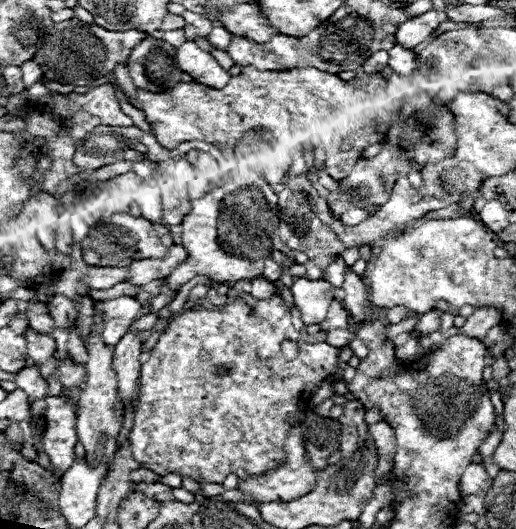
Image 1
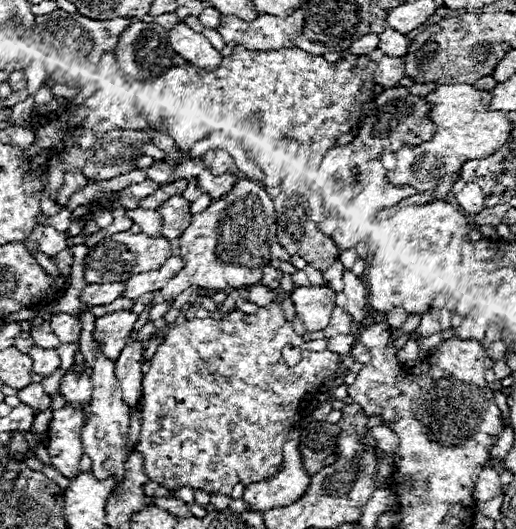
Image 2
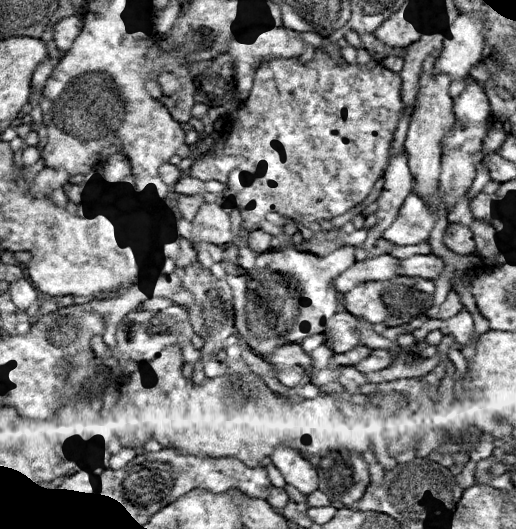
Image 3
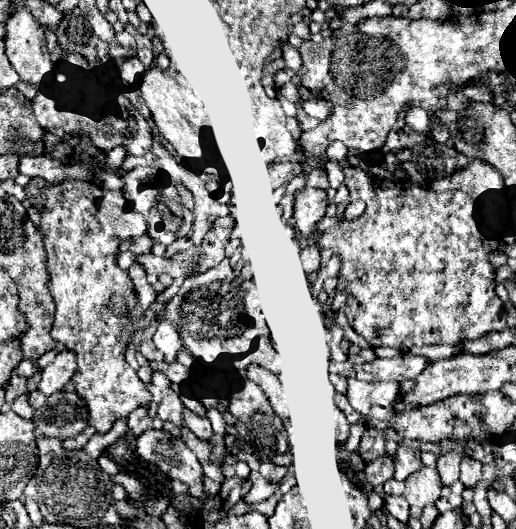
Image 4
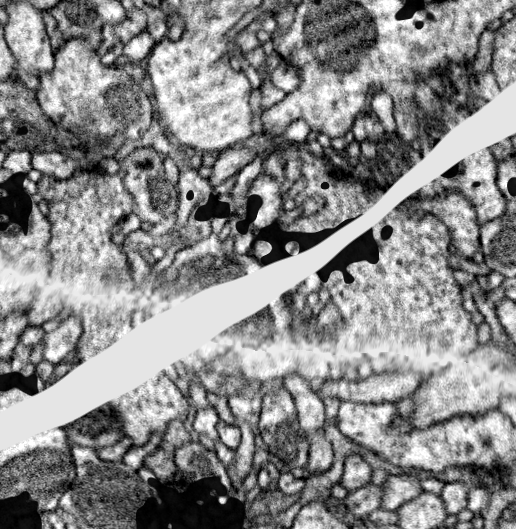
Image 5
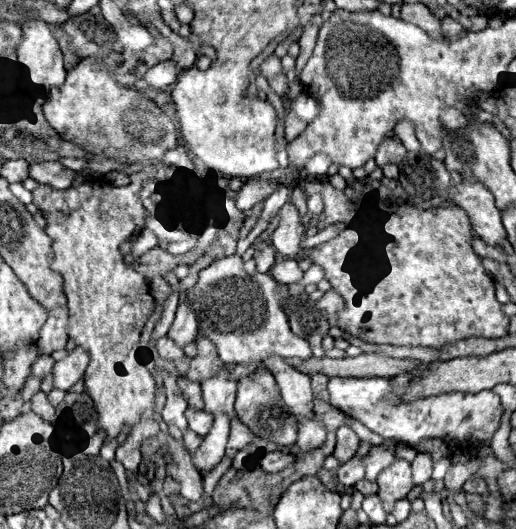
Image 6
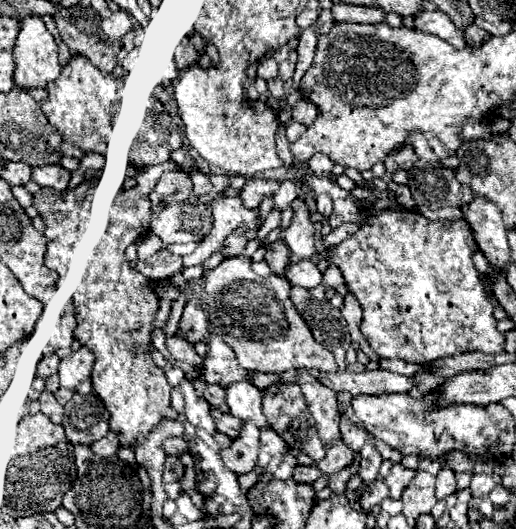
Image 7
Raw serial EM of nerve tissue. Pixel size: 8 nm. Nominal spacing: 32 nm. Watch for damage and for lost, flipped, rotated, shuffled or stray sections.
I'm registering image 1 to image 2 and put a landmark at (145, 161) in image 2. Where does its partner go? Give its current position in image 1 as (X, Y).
(128, 154)

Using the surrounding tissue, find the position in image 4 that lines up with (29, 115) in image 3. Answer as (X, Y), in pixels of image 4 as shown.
(335, 15)

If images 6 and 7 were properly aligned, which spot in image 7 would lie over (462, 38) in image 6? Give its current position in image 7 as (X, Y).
(486, 42)

